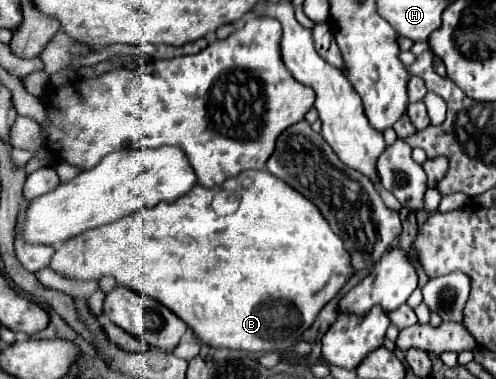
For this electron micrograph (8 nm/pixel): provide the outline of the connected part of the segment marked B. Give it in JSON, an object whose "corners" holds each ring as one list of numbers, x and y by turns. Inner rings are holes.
{"corners":[[266,170,240,172,240,176,216,188,194,186,192,192,172,204,158,202,154,208,144,208,112,224,92,228,64,242,64,246,54,252,50,266,78,280,98,280,106,274,114,276,120,286,134,288,142,296,152,296,170,308,204,344,248,352,288,350,294,346,322,306,336,298,354,276,344,242,332,232,316,204],[218,190,234,190,240,194,240,208,234,214,218,216,212,210,212,198]]}

